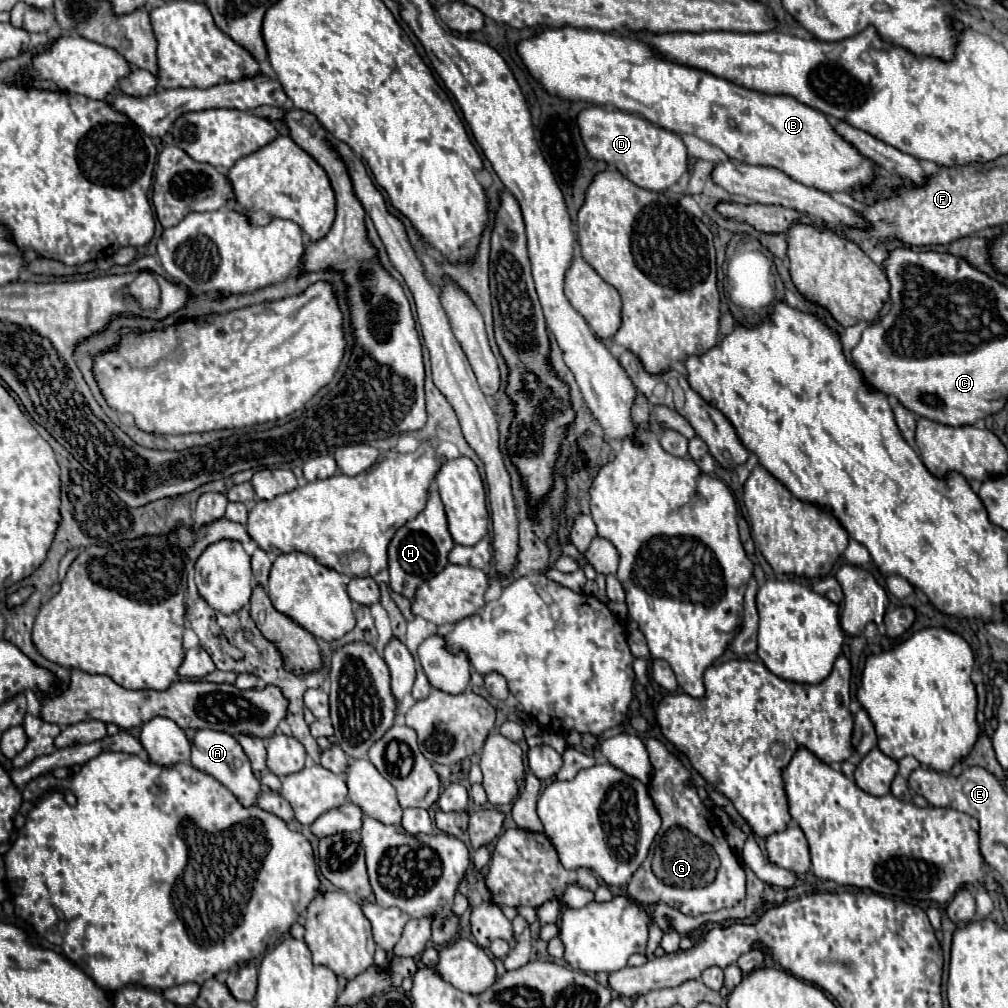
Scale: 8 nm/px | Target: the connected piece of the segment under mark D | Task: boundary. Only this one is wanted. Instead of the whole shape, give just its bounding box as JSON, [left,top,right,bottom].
[577,107,687,191]

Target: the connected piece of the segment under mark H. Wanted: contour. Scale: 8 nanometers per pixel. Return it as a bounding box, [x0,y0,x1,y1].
[387,489,455,599]

